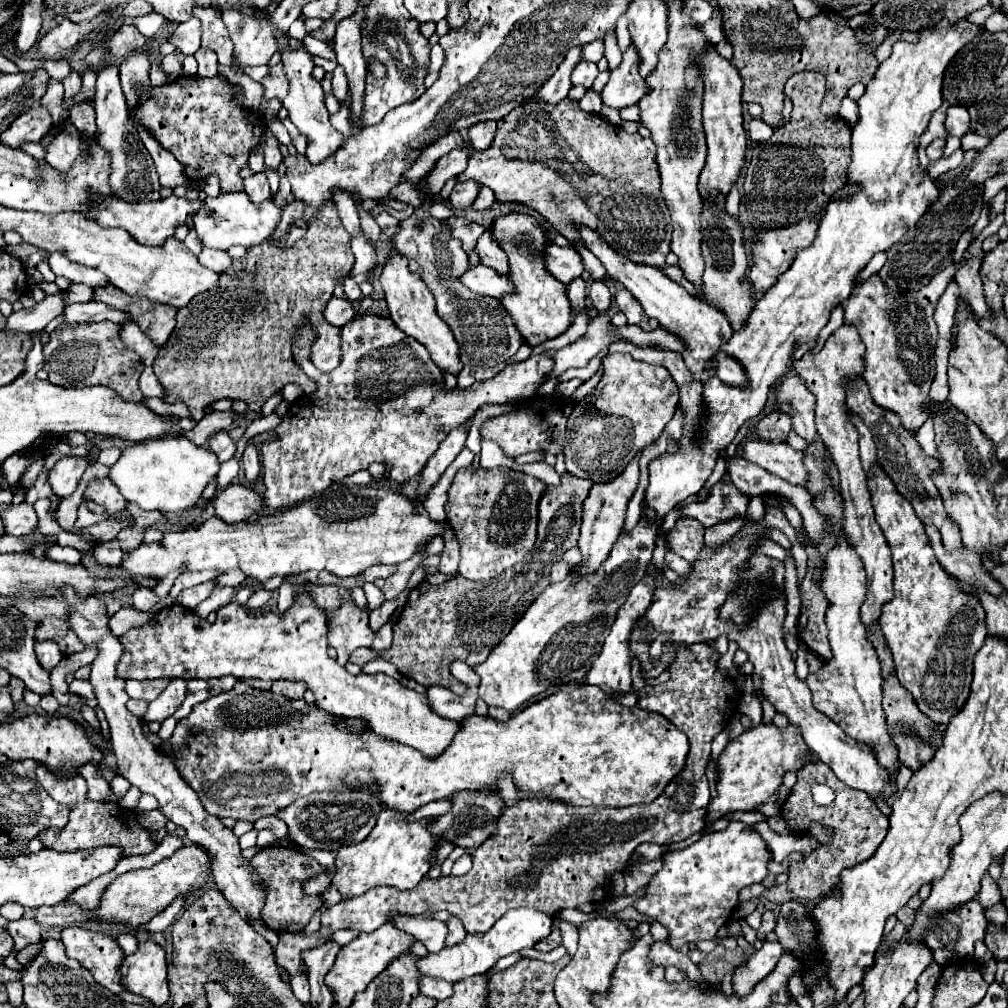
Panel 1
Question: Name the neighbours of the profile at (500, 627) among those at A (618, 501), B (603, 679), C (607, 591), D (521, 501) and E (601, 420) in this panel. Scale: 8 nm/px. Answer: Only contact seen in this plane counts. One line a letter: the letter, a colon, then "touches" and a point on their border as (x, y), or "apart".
A: touches (581, 514)
B: apart
C: touches (513, 626)
D: touches (518, 561)
E: touches (579, 476)

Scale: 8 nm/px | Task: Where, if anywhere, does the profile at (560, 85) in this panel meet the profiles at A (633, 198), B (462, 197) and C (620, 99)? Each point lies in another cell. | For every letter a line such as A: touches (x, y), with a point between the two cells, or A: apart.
A: touches (547, 102)
B: apart
C: apart

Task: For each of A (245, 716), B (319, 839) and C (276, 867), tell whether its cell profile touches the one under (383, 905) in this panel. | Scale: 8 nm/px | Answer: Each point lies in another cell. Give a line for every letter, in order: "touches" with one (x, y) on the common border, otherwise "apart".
A: touches (675, 774)
B: apart
C: touches (290, 931)

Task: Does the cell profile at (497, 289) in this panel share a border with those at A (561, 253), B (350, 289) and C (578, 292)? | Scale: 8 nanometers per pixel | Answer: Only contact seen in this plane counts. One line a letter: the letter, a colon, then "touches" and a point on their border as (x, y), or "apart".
A: apart
B: apart
C: apart

